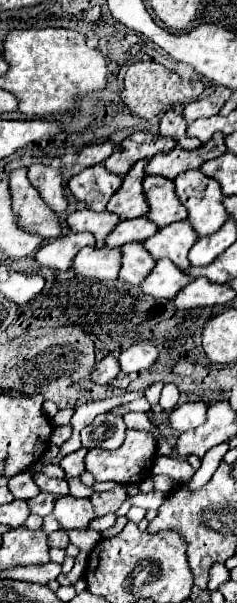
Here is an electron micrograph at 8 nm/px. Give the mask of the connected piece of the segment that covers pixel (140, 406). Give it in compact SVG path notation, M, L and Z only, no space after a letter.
M145 397L134 400L132 402L125 403L111 410L111 413L124 415L128 412L148 412L151 410L151 404L147 401Z

